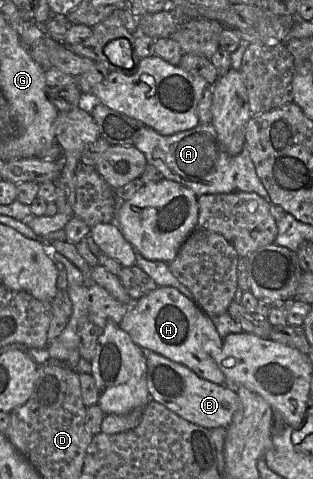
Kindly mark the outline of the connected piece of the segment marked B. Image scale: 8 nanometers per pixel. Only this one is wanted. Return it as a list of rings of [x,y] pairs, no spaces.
[[[144,351],[144,353],[147,387],[152,401],[164,405],[188,422],[207,429],[229,426],[240,406],[239,397],[234,390],[200,378],[188,367],[155,352]]]

